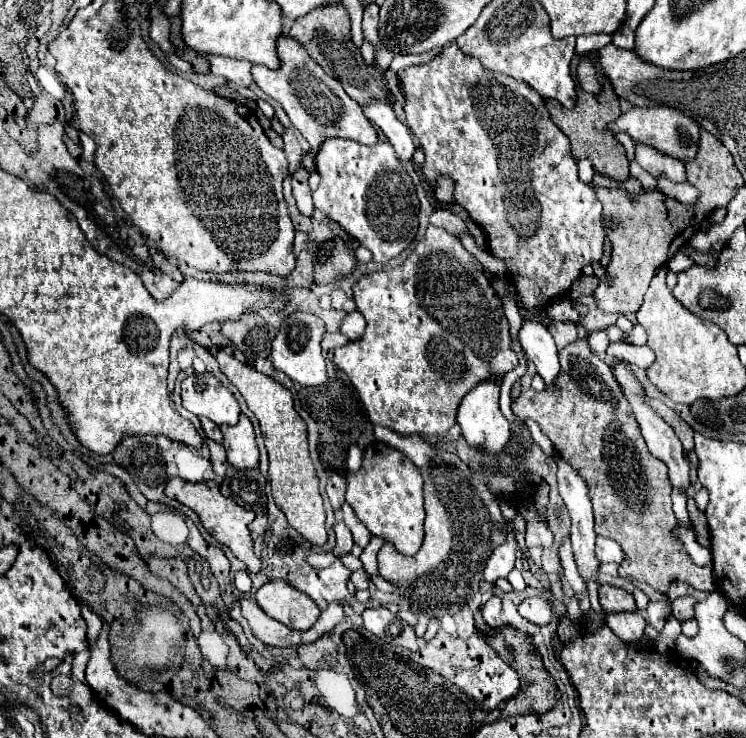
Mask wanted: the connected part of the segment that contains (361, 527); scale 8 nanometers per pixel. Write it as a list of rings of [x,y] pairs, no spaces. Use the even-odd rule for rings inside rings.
[[[342,507],[342,513],[344,513],[344,523],[348,525],[348,529],[354,535],[354,543],[358,543],[360,547],[366,547],[370,543],[370,537],[372,537],[372,533],[368,531],[368,527],[356,517],[356,513],[354,513],[352,507]]]

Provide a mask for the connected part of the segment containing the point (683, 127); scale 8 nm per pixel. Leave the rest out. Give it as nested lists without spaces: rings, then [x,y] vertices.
[[[632,107],[630,111],[622,113],[608,129],[612,133],[626,131],[634,141],[646,143],[680,161],[692,159],[698,151],[698,141],[700,141],[700,127],[696,125],[696,121],[672,107]]]

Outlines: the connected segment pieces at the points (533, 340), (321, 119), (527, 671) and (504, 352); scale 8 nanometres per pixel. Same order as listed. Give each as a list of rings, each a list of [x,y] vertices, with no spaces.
[[[524,319],[518,339],[522,343],[522,349],[528,355],[528,361],[536,365],[538,375],[546,381],[546,387],[552,385],[554,377],[560,371],[560,365],[558,365],[556,345],[548,329],[536,319]]]
[[[286,35],[280,37],[280,59],[282,59],[282,67],[276,71],[270,71],[268,67],[262,65],[254,65],[252,67],[254,81],[266,95],[270,95],[282,105],[292,125],[310,143],[314,153],[320,149],[320,145],[326,139],[332,137],[352,139],[362,145],[374,145],[378,141],[376,129],[366,119],[362,107],[344,93],[342,85],[334,77],[328,77],[324,69],[310,59],[306,49],[298,45],[296,39]]]
[[[502,627],[502,629],[488,629],[486,631],[486,643],[520,675],[520,695],[504,703],[504,717],[512,715],[528,715],[528,713],[546,713],[558,703],[558,687],[554,685],[550,673],[544,669],[542,657],[532,645],[530,635],[520,633],[512,627]]]
[[[430,225],[426,229],[426,237],[424,241],[420,241],[414,251],[408,255],[408,259],[390,271],[376,271],[370,275],[364,275],[360,281],[354,283],[354,301],[358,311],[364,315],[366,319],[366,333],[364,337],[360,337],[358,341],[348,343],[346,347],[338,347],[334,351],[334,363],[350,377],[352,385],[358,389],[360,401],[364,403],[364,409],[372,421],[372,425],[384,425],[388,429],[394,429],[400,435],[412,435],[412,433],[426,433],[426,435],[438,435],[448,431],[454,423],[456,423],[456,407],[460,403],[460,399],[472,389],[476,387],[480,381],[484,379],[492,379],[492,377],[504,377],[508,371],[512,371],[518,365],[518,357],[510,347],[510,333],[508,333],[508,319],[504,317],[502,311],[502,301],[498,297],[498,293],[494,291],[492,283],[486,279],[482,265],[464,249],[464,245],[450,235],[448,231]]]

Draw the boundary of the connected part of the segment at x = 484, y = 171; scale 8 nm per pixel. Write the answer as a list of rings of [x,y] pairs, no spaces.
[[[456,43],[448,45],[434,61],[430,61],[428,65],[416,65],[416,67],[408,67],[404,71],[398,71],[398,79],[400,79],[400,85],[404,89],[404,95],[406,95],[406,117],[408,117],[408,127],[412,129],[412,133],[418,137],[422,149],[424,149],[424,155],[426,155],[426,161],[424,161],[424,175],[430,183],[436,181],[438,175],[448,175],[456,181],[456,203],[460,203],[468,213],[470,217],[486,231],[488,235],[488,247],[490,247],[490,253],[494,257],[502,257],[506,261],[506,267],[508,267],[508,273],[518,289],[518,297],[520,297],[520,303],[524,307],[540,307],[544,303],[548,303],[552,297],[558,297],[558,295],[564,295],[570,285],[580,277],[582,273],[582,267],[584,265],[590,265],[592,261],[598,261],[600,255],[602,255],[602,245],[604,245],[604,229],[602,229],[602,205],[600,201],[596,199],[594,191],[592,191],[592,185],[586,185],[578,179],[578,173],[576,173],[576,159],[572,157],[570,153],[570,141],[568,137],[552,123],[550,119],[550,113],[544,105],[544,97],[540,93],[536,93],[530,85],[526,83],[520,83],[512,77],[506,77],[502,73],[492,73],[488,69],[482,67],[480,61],[476,61],[474,57],[468,57],[464,55]]]

